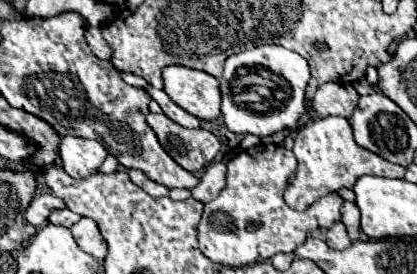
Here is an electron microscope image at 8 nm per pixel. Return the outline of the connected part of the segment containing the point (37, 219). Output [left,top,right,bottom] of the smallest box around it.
[24,193,64,227]

